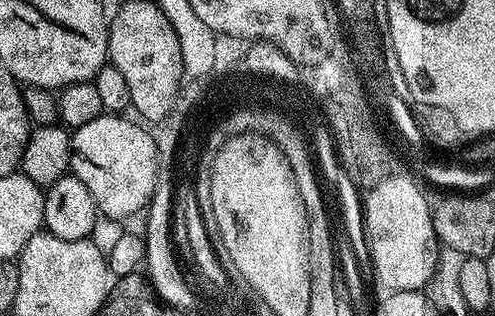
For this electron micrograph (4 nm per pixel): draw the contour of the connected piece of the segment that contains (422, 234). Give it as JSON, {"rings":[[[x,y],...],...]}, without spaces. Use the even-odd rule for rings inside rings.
{"rings":[[[382,177],[380,183],[371,187],[367,191],[369,194],[365,193],[362,198],[364,232],[371,254],[370,266],[376,269],[376,278],[385,286],[385,291],[423,291],[438,273],[436,261],[440,258],[442,247],[436,240],[430,202],[424,199],[423,192],[410,179],[398,177]]]}

